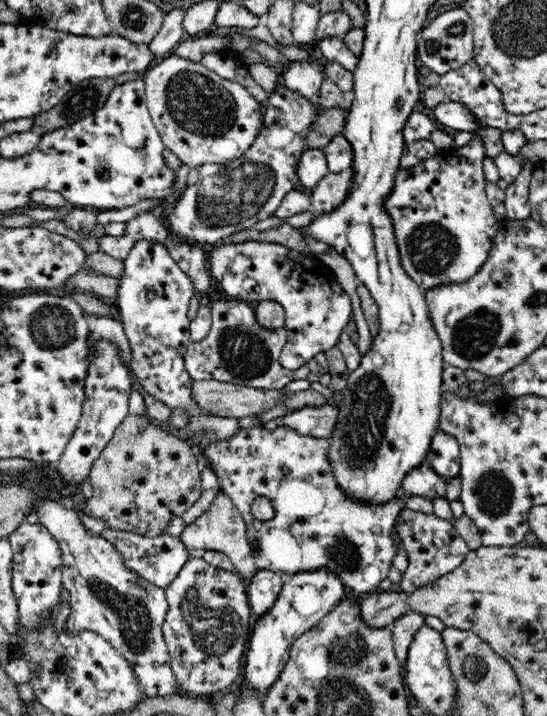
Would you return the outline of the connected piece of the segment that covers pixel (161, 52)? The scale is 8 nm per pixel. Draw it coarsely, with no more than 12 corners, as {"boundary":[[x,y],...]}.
{"boundary":[[186,11],[166,14],[162,29],[147,44],[154,60],[169,56],[184,41]]}

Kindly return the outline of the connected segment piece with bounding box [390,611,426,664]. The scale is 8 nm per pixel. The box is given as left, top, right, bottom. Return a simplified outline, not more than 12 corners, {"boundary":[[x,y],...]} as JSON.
{"boundary":[[408,611],[390,625],[398,662],[404,664],[424,613]]}

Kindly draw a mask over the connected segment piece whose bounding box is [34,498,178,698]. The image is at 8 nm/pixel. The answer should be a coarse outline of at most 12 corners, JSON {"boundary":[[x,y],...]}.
{"boundary":[[36,503],[61,548],[70,631],[109,640],[149,698],[176,693],[165,589],[69,504]]}

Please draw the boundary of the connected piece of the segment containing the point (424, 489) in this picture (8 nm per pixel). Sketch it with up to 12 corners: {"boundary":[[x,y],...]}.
{"boundary":[[425,462],[403,476],[400,490],[446,498],[446,482]]}

